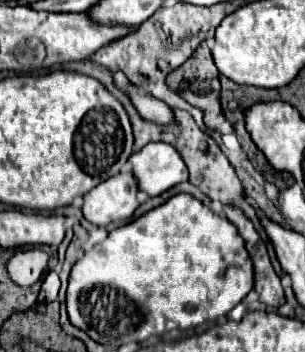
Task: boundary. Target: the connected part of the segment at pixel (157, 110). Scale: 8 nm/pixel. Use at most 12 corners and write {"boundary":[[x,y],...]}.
{"boundary":[[115,72],[115,84],[131,96],[139,114],[157,124],[173,122],[173,112],[165,102],[143,96],[137,86]]}

